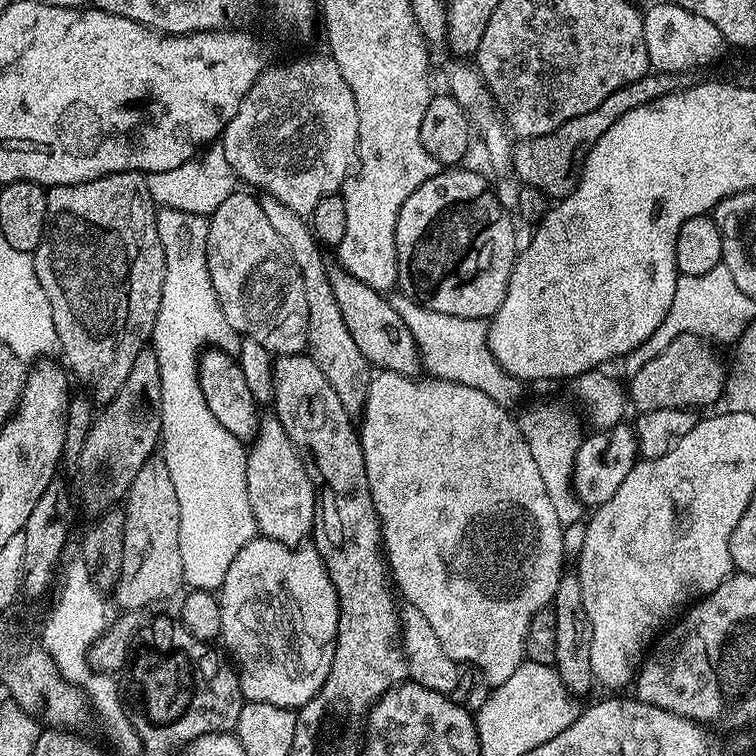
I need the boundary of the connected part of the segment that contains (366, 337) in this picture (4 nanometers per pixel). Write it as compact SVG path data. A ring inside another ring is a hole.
M339 266L329 267L328 278L334 298L338 301L338 310L342 310L342 322L346 322L346 330L350 330L354 343L358 350L362 350L369 365L376 370L416 376L422 368L420 351L414 334L410 334L406 322L402 322L398 310L394 310L391 299L385 298L364 282L358 282L358 278Z

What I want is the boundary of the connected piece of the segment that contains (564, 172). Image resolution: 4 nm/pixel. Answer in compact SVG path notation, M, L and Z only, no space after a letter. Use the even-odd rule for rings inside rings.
M650 70L638 82L630 82L630 86L622 86L622 90L614 90L606 102L594 106L594 110L586 110L586 114L578 114L578 118L570 118L556 132L542 134L533 140L520 140L512 149L512 170L515 179L521 185L536 188L553 201L559 202L576 188L580 181L580 166L588 156L589 150L596 145L598 138L618 122L624 114L638 106L646 106L646 102L654 102L668 92L677 91L677 77L671 72Z

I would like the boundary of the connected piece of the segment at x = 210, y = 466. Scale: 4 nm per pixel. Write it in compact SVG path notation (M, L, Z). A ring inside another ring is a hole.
M160 208L156 213L156 229L158 230L158 238L162 242L162 254L166 262L166 278L162 282L162 302L158 306L158 318L154 322L150 344L158 358L158 370L162 370L162 433L167 439L168 436L172 439L170 467L174 478L174 494L178 494L178 550L182 554L184 584L192 590L215 593L226 578L226 570L230 570L230 562L234 562L234 558L238 558L238 550L242 550L242 546L246 546L246 542L256 539L258 533L254 522L254 510L250 510L250 498L246 494L248 454L245 445L238 438L234 438L234 434L230 434L226 430L226 426L222 426L222 422L218 422L218 418L214 418L214 414L210 414L210 406L206 406L206 398L202 394L202 386L200 385L200 365L198 361L202 355L202 350L209 348L221 352L235 353L241 342L241 337L231 328L230 323L226 322L222 306L218 302L218 294L214 290L214 282L210 278L208 255L206 254L208 221L209 217L190 214L173 208Z

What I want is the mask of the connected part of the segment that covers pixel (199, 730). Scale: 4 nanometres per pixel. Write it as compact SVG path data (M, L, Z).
M160 616L145 632L143 629L142 640L143 636L144 645L137 656L135 653L131 665L132 676L140 687L140 704L133 708L131 705L130 712L134 730L139 734L145 749L149 753L168 752L171 748L183 749L206 734L232 732L238 722L238 714L242 714L242 706L246 703L235 667L223 655L220 657L212 649L215 647L211 643L194 638L194 634L190 634L190 630L186 630L179 619Z

